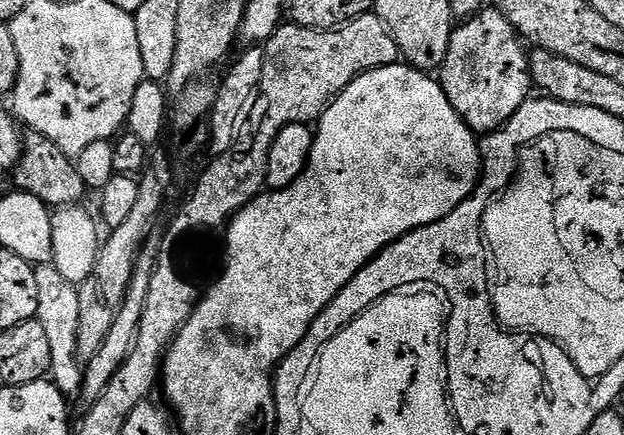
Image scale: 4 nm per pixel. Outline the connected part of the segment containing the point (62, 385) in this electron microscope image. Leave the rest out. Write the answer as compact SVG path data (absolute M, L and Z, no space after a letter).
M52 263L36 264L35 285L39 285L39 309L37 320L47 333L51 344L51 381L65 396L73 397L81 390L83 367L77 357L77 334L79 333L79 290Z

